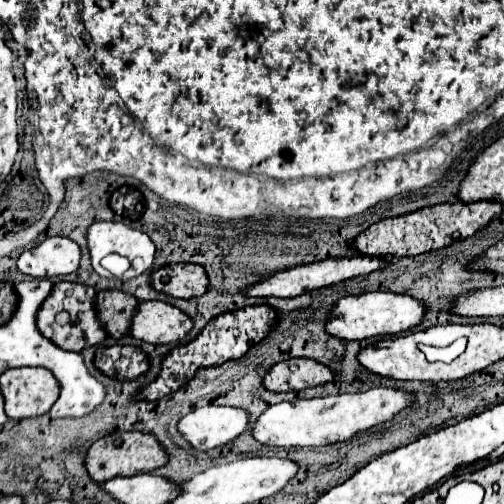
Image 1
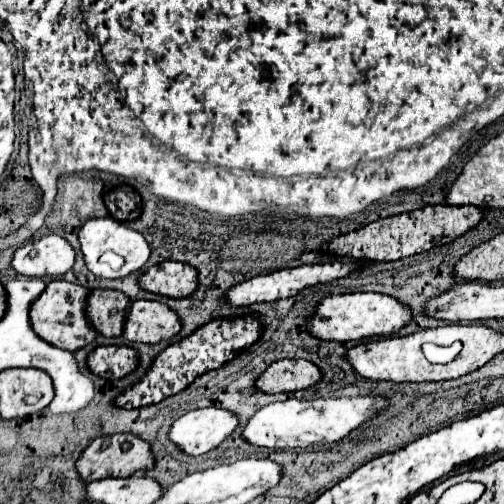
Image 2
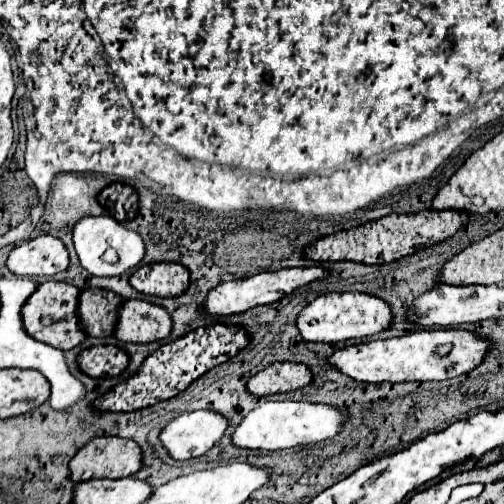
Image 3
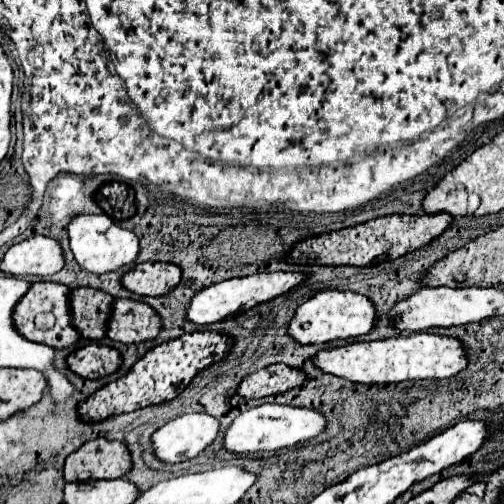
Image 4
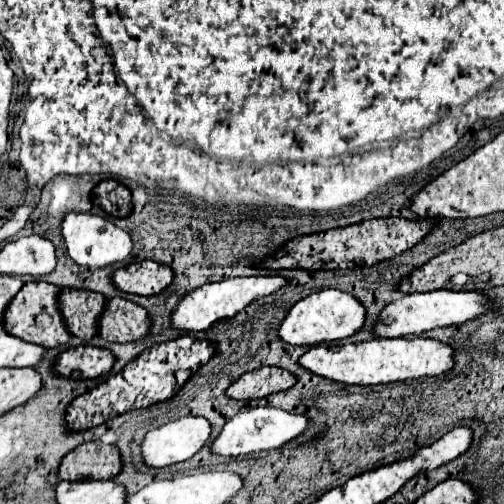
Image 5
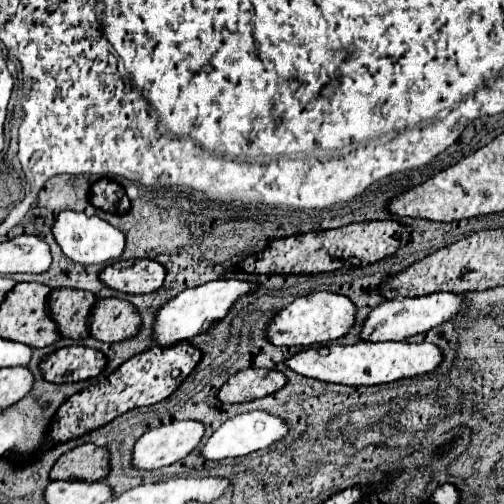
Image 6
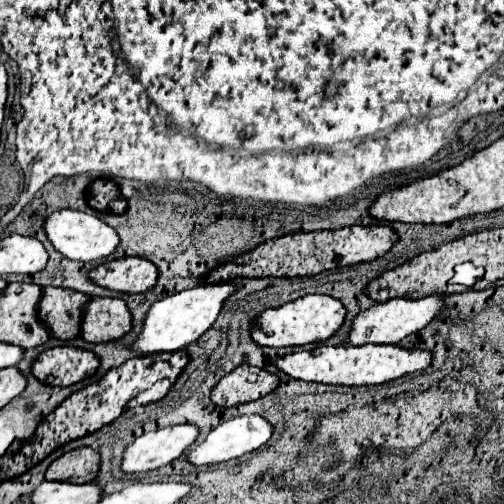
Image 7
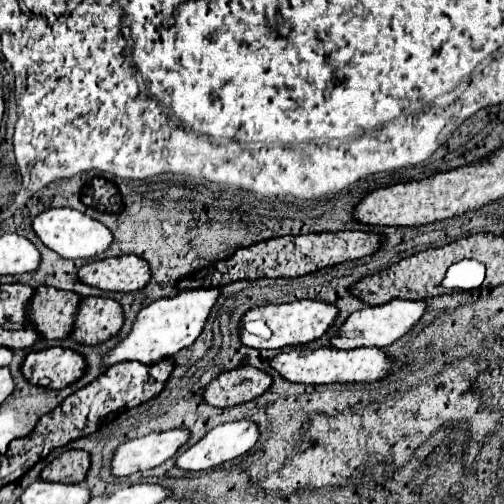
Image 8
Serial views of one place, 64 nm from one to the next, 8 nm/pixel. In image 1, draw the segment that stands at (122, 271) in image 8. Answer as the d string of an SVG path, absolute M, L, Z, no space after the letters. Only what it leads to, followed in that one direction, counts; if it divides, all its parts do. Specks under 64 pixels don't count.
M166 264L152 272L150 286L174 298L194 298L206 292L208 278L196 264Z

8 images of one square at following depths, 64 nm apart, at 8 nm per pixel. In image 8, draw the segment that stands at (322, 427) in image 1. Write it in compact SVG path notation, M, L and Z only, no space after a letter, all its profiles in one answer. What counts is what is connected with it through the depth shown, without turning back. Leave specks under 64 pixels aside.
M248 420L228 422L212 428L202 440L190 446L176 458L176 466L182 470L208 470L220 466L232 458L248 452L258 440L258 426Z

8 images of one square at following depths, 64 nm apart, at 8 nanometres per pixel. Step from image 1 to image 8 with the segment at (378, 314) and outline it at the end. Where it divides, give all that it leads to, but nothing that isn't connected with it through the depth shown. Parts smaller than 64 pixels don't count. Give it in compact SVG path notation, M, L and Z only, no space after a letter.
M296 300L290 304L264 304L250 308L240 320L240 342L250 348L284 348L300 346L320 338L336 318L336 306L318 300Z

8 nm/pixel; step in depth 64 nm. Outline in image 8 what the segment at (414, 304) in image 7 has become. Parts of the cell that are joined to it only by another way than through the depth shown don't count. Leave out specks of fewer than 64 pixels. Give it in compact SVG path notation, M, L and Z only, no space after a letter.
M392 300L384 306L364 306L350 314L340 330L330 338L330 346L338 350L352 350L352 348L386 348L398 338L402 338L426 312L426 302L410 302L410 300Z

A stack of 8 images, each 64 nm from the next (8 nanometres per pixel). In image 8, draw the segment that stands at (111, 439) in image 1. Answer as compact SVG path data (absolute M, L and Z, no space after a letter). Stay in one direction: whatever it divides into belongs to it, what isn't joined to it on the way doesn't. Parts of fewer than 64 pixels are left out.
M66 450L62 456L54 458L42 472L40 478L46 482L60 484L80 484L90 468L90 456L84 450Z

